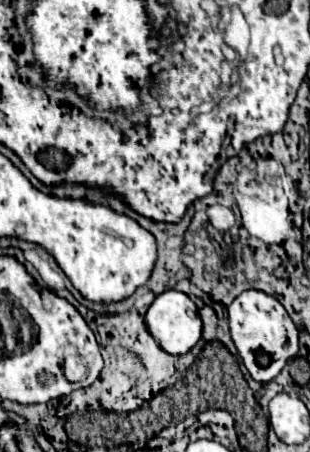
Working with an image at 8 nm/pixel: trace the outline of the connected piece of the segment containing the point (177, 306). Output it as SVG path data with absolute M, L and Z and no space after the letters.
M170 289L170 291L164 291L162 295L158 295L146 313L146 323L148 323L152 337L170 355L184 355L184 353L192 351L194 345L202 337L202 321L198 315L198 307L182 291Z

